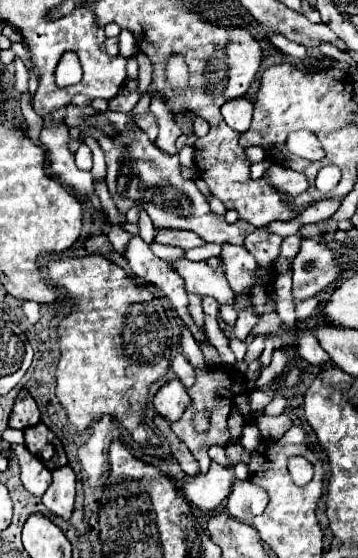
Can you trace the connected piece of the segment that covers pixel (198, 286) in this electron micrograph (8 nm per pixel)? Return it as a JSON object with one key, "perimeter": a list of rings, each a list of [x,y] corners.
{"perimeter":[[[181,259],[181,261],[173,263],[173,267],[185,279],[187,293],[195,293],[195,295],[201,295],[201,297],[209,295],[209,297],[213,297],[213,299],[217,299],[219,303],[225,303],[225,305],[235,303],[235,293],[225,279],[223,265],[213,269],[205,261],[193,263],[189,259]]]}

